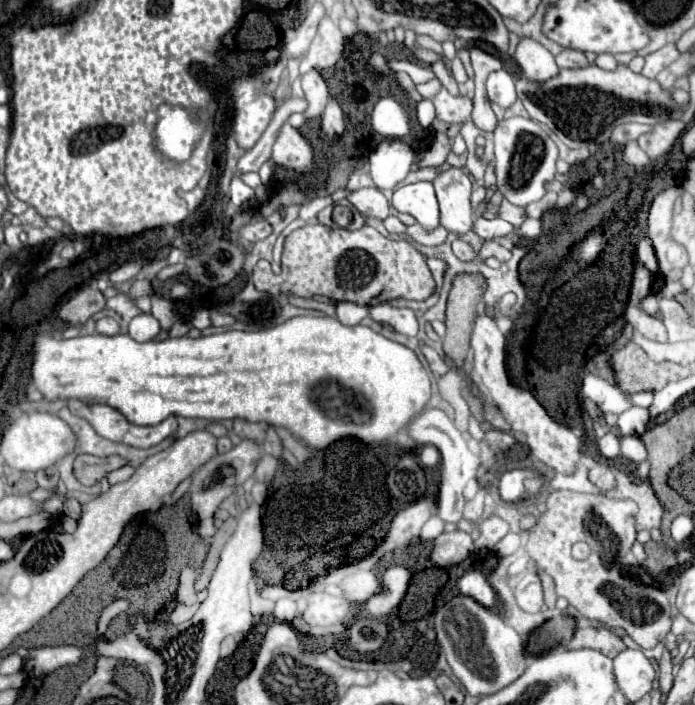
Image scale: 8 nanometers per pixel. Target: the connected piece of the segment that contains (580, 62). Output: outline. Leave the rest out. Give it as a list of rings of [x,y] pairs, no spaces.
[[[566,48],[556,56],[556,64],[560,68],[584,68],[584,66],[588,66],[588,60],[580,50]]]

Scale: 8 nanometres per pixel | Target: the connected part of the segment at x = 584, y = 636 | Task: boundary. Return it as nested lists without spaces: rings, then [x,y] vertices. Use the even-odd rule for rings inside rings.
[[[578,628],[568,644],[568,648],[592,648],[608,658],[616,658],[622,650],[626,650],[626,644],[622,638],[618,638],[608,628]]]

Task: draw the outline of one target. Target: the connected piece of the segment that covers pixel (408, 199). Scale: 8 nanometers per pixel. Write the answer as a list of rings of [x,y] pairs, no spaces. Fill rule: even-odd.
[[[416,182],[416,184],[408,184],[408,186],[398,188],[394,192],[392,206],[402,214],[414,216],[416,222],[426,232],[436,230],[440,224],[438,200],[436,200],[432,182]]]

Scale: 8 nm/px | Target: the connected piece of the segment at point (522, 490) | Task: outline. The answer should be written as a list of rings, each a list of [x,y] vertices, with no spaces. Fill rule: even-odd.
[[[510,470],[510,472],[504,472],[500,476],[500,498],[506,500],[506,502],[518,502],[518,500],[524,500],[528,498],[528,492],[526,492],[526,486],[524,486],[524,480],[528,478],[540,478],[538,472],[534,470]]]

